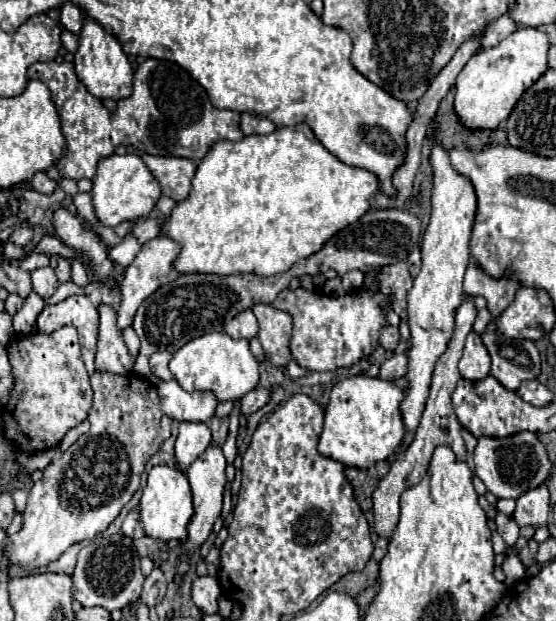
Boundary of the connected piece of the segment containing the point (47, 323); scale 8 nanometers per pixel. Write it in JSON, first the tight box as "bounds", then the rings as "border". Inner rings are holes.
{"bounds":[37,294,99,374],"border":[[[83,294],[69,296],[59,304],[45,306],[37,318],[37,328],[43,334],[51,334],[53,330],[59,330],[67,324],[73,324],[77,328],[87,372],[93,374],[93,370],[95,370],[93,356],[95,356],[95,344],[97,344],[99,314],[87,296],[83,296]]]}

